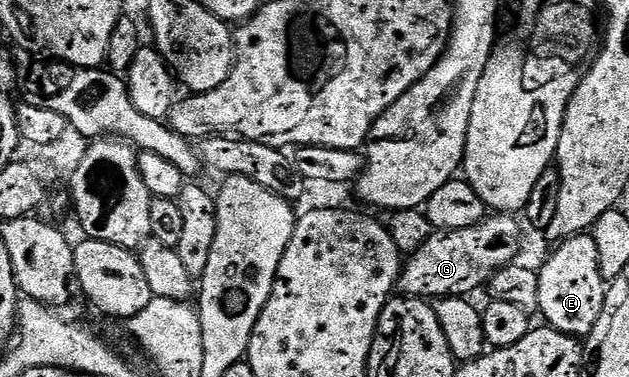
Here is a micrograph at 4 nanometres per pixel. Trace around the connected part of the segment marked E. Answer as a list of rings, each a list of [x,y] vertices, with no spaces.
[[[590,233],[576,234],[558,243],[538,271],[540,315],[552,329],[576,338],[588,337],[605,303],[607,284],[599,268],[599,252]]]

